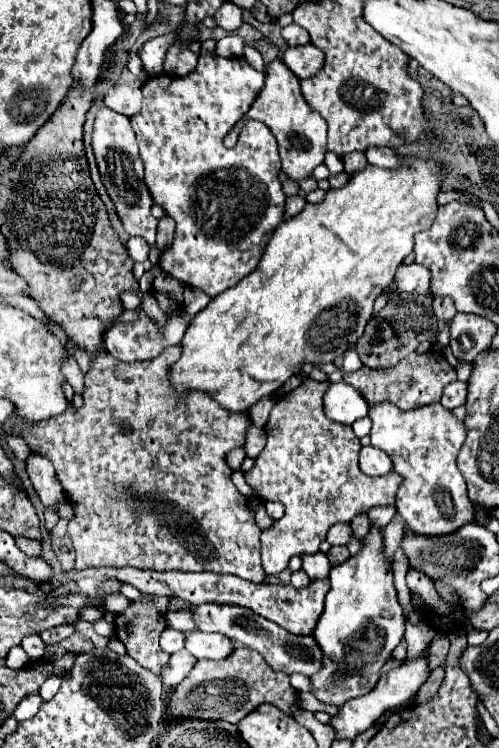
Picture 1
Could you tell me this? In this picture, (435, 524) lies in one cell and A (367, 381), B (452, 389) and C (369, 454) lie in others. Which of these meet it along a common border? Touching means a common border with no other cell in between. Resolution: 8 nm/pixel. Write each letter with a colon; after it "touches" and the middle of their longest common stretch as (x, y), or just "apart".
A: touches (401, 408)
B: touches (445, 406)
C: touches (385, 453)

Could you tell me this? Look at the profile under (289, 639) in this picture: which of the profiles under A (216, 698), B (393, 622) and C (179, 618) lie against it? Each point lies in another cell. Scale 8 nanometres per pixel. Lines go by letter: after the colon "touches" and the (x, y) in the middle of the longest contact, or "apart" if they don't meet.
A: touches (263, 658)
B: touches (322, 652)
C: touches (193, 618)

